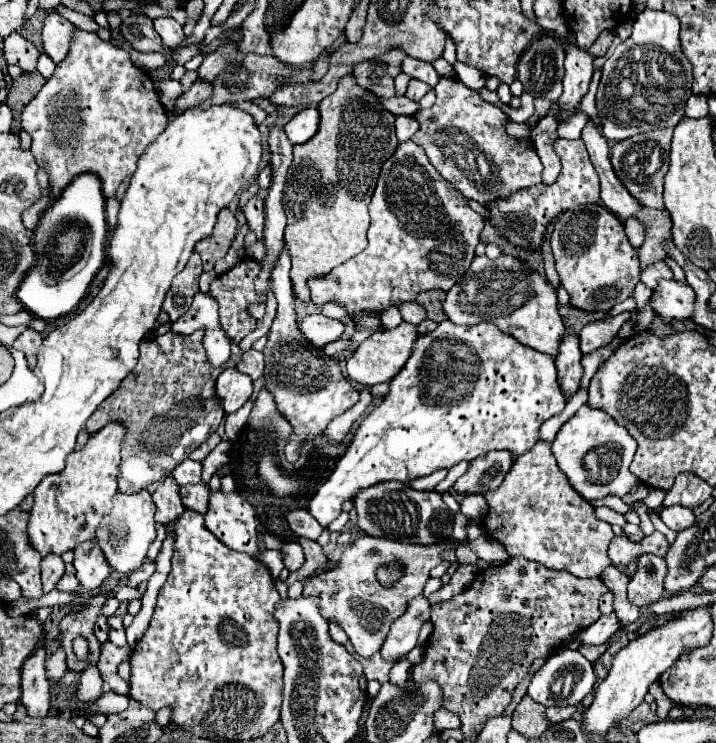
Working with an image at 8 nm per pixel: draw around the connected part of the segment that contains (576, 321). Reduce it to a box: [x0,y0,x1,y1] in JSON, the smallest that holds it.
[558,306,608,332]

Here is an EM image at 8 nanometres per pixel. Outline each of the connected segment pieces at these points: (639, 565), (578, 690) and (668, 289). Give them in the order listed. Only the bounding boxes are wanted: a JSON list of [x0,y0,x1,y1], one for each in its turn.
[[628,554,666,608],[528,648,594,706],[652,280,696,322]]

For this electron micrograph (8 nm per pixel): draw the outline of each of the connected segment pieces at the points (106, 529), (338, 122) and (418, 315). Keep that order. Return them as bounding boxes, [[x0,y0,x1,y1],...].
[[96,490,156,574],[284,74,398,302],[398,302,426,326]]

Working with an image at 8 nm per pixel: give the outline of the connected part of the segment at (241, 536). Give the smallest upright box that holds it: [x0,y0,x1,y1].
[206,492,260,558]

